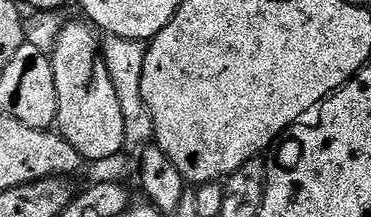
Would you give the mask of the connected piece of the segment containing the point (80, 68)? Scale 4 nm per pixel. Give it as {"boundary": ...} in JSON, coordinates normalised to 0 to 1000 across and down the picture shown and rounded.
{"boundary":[[[194,97],[186,115],[181,101],[135,235],[146,401],[156,401],[151,576],[159,627],[183,654],[189,682],[210,696],[229,747],[291,742],[340,687],[329,493],[318,479],[318,419],[307,419],[296,327],[280,286],[272,175],[245,111],[216,97]]]}

